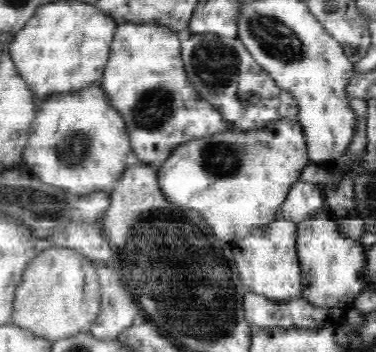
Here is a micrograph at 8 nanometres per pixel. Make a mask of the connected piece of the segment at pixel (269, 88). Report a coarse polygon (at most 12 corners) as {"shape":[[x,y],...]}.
{"shape":[[215,33],[181,40],[198,95],[226,123],[262,129],[296,117],[243,41]]}

